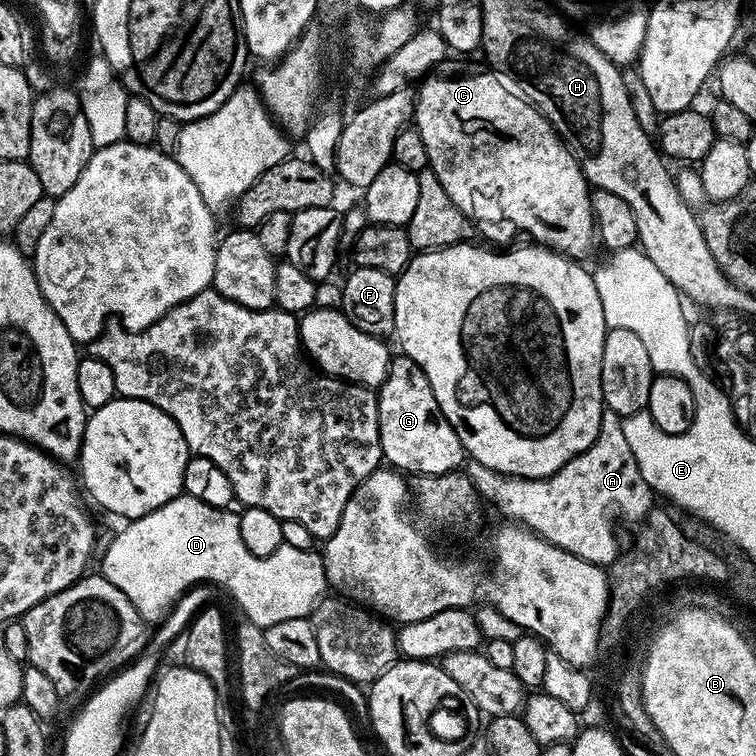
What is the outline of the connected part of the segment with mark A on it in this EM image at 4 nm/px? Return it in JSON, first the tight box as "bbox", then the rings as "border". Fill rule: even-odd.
{"bbox":[466,411,654,566],"border":[[[605,411],[598,438],[585,452],[566,462],[566,466],[562,466],[562,470],[558,470],[553,476],[541,480],[527,480],[521,476],[507,476],[498,470],[490,470],[490,466],[482,466],[475,462],[467,465],[466,474],[476,491],[487,503],[489,500],[504,515],[505,521],[530,528],[543,540],[549,540],[554,546],[583,560],[589,560],[592,564],[611,566],[618,559],[612,515],[615,512],[633,512],[637,518],[640,518],[651,512],[654,507],[652,501],[654,493],[646,478],[642,478],[642,470],[638,470],[638,462],[634,462],[634,453],[626,442],[626,434],[622,434],[621,419],[618,414]]]}

